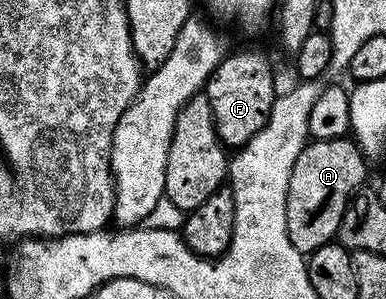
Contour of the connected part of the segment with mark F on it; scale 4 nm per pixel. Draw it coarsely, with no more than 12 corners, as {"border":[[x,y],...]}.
{"border":[[264,51],[225,54],[202,92],[221,143],[244,147],[278,94]]}

